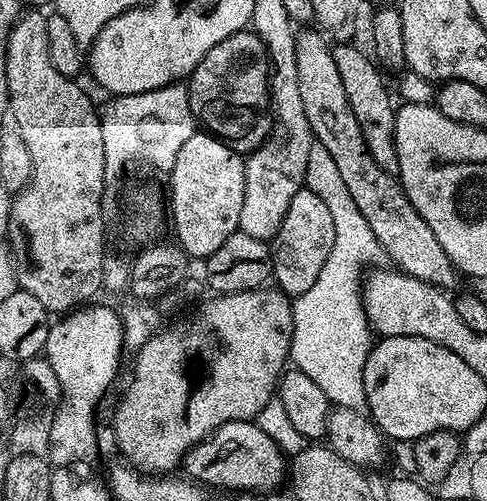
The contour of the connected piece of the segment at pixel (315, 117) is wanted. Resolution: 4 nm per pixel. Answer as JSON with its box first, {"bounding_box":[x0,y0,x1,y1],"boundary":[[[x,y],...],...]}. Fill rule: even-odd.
{"bounding_box":[294,28,460,288],"boundary":[[[314,28],[299,29],[294,39],[296,80],[300,84],[300,100],[304,104],[304,116],[308,116],[310,130],[316,141],[328,148],[348,193],[352,200],[356,200],[356,208],[360,208],[360,216],[368,220],[372,236],[376,236],[381,244],[383,255],[387,259],[390,257],[394,261],[391,263],[403,274],[439,288],[451,288],[460,281],[460,275],[448,260],[448,252],[440,248],[440,240],[432,236],[432,228],[424,224],[420,212],[416,212],[402,191],[401,181],[376,164],[364,140],[364,132],[348,104],[348,92],[344,92],[344,80],[340,80],[331,43],[317,29],[310,29]]]}

